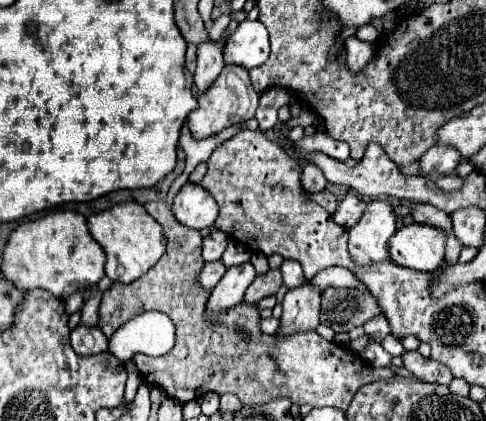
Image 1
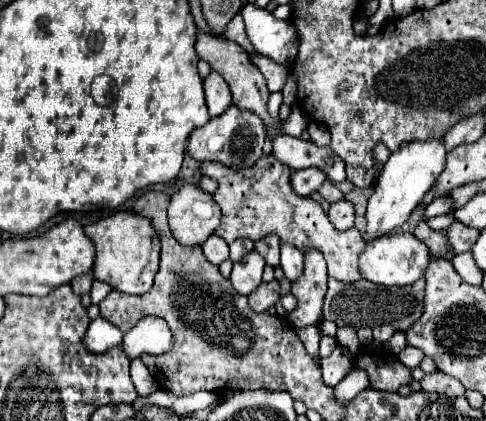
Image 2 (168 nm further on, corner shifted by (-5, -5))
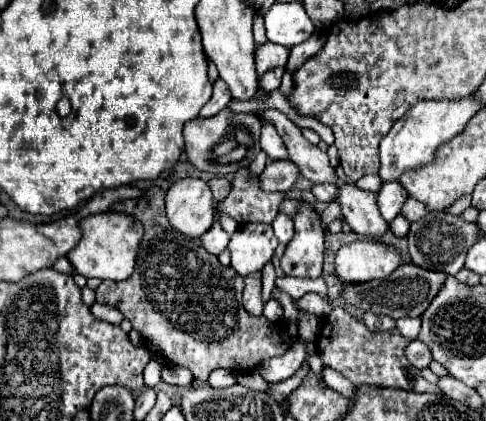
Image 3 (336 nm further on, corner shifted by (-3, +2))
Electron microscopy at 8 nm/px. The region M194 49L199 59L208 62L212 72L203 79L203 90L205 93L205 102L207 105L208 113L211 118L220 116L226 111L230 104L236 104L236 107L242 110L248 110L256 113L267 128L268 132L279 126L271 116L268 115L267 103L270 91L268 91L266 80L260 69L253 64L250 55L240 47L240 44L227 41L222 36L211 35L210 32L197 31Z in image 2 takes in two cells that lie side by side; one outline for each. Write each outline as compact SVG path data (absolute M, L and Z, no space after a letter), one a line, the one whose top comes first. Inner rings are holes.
M198 30L194 49L199 59L208 62L211 68L226 80L226 84L228 84L233 96L233 103L236 104L236 107L256 113L263 120L268 132L271 132L279 126L268 115L267 107L269 105L267 100L270 91L268 91L266 80L262 72L260 72L260 69L253 64L250 55L240 47L240 44L233 42L233 40L227 41L222 36L211 35L210 32L205 33Z
M214 69L203 79L203 90L207 110L211 118L220 116L230 104L233 104L233 96L226 80Z

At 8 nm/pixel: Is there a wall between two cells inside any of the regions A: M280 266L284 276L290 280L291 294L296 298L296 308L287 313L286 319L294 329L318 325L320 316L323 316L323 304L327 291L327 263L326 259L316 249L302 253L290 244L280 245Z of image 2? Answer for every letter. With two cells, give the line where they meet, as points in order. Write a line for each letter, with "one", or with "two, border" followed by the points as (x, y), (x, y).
A: two, border (304, 253), (303, 271), (291, 281)

